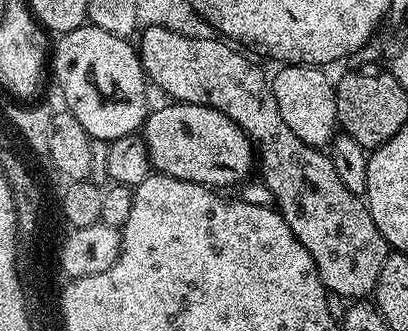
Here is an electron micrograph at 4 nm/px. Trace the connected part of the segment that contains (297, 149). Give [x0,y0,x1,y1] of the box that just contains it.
[139,25,391,301]

